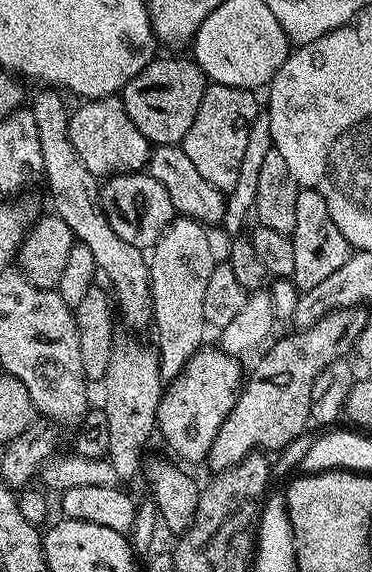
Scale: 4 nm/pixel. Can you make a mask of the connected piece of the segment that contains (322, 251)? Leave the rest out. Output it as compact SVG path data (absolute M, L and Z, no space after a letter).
M311 189L299 190L296 199L296 227L291 239L294 247L294 271L291 280L301 292L311 290L342 267L350 258L352 247L344 239L339 227L328 212L323 196Z

